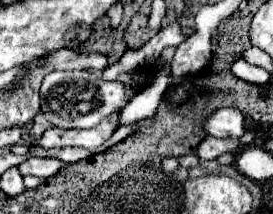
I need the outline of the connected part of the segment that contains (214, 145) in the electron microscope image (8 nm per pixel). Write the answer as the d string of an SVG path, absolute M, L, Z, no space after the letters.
M246 131L240 139L216 139L212 135L206 135L200 145L196 147L196 155L204 161L210 161L210 159L218 159L220 155L228 153L228 151L238 151L240 145L248 145L250 141L254 139L254 133L252 131Z

